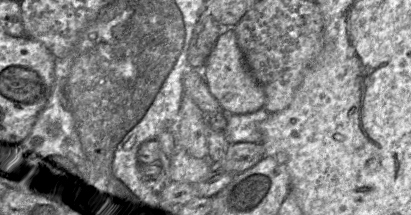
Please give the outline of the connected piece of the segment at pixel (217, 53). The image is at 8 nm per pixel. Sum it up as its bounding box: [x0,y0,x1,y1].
[201,28,265,114]

